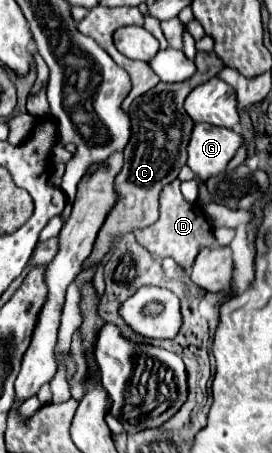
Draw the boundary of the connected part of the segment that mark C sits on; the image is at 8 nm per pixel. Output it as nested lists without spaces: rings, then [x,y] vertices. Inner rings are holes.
[[[198,52],[194,62],[198,70],[192,78],[178,84],[160,82],[132,102],[130,106],[132,134],[124,148],[124,166],[116,176],[118,200],[112,206],[112,212],[108,212],[104,220],[94,250],[90,258],[84,262],[84,268],[88,268],[94,262],[100,262],[102,256],[110,250],[114,240],[120,240],[126,232],[134,232],[138,228],[150,226],[158,218],[158,194],[166,184],[170,184],[178,176],[180,168],[186,164],[186,146],[194,128],[192,118],[186,114],[182,106],[184,98],[198,84],[208,82],[210,78],[218,76],[220,70],[224,70],[224,62],[216,56],[216,52]]]

